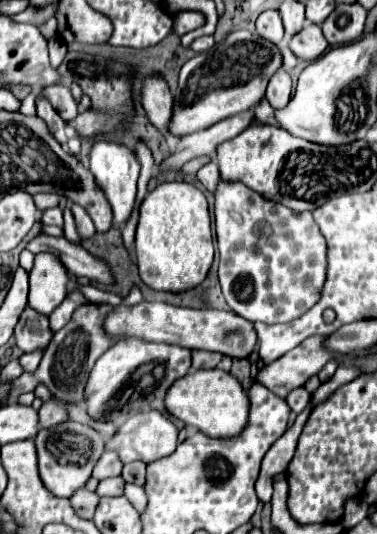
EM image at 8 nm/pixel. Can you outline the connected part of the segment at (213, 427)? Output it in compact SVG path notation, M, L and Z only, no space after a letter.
M222 369L196 371L184 375L180 381L174 381L172 387L166 391L164 403L174 417L182 419L186 425L196 427L208 437L236 437L248 427L250 417L248 391L234 375Z

